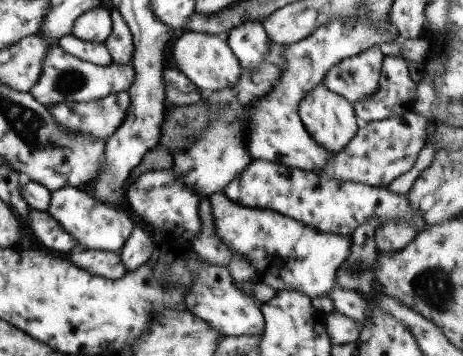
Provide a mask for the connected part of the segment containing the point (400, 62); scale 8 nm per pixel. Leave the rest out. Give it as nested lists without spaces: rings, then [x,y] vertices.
[[[391,55],[384,56],[381,77],[379,78],[379,89],[373,95],[366,95],[361,101],[353,103],[358,127],[361,128],[365,124],[389,119],[393,116],[405,116],[415,106],[417,88],[417,82],[413,81],[409,63],[405,59],[391,57]]]

